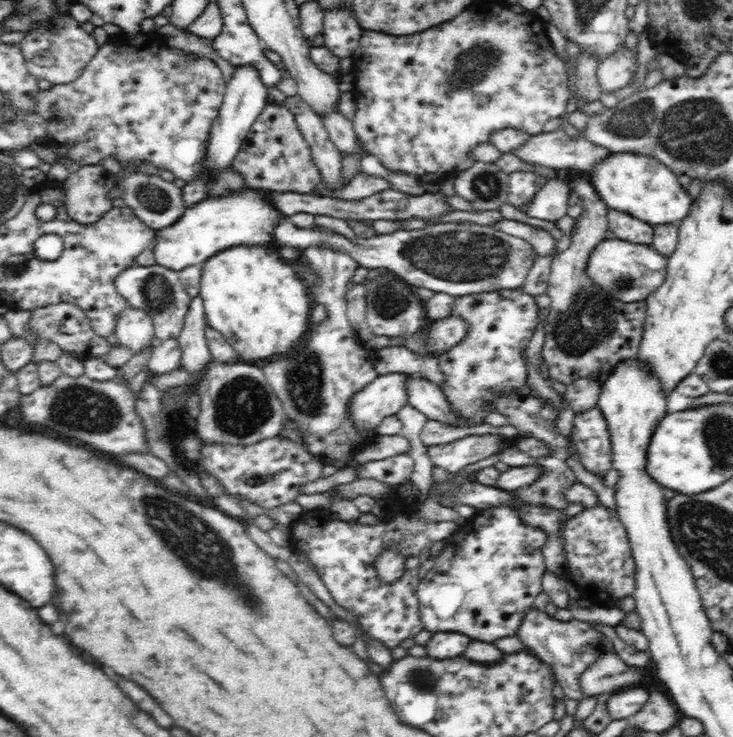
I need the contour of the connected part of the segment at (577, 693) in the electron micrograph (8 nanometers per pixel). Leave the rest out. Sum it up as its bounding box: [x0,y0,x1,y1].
[516,607,606,701]

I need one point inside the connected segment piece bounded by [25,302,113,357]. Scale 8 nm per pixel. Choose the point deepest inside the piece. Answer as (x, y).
(65, 323)

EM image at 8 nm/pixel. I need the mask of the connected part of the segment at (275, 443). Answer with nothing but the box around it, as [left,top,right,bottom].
[201,437,324,510]

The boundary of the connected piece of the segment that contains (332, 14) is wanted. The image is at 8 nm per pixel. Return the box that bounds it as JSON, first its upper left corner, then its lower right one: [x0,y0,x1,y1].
[323,8,364,58]

